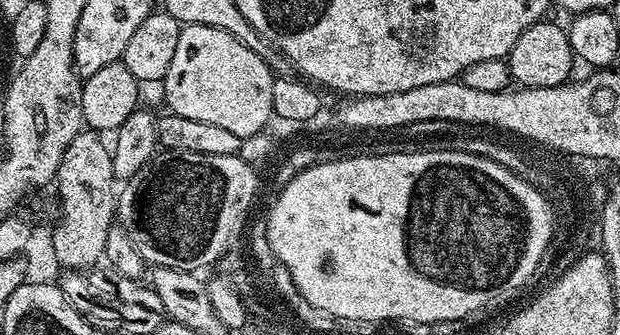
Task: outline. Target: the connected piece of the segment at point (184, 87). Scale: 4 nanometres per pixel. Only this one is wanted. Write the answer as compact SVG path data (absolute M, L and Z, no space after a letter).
M183 26L172 68L164 79L169 113L188 116L188 120L204 120L216 124L237 138L246 138L259 132L274 113L272 84L275 75L264 59L256 56L236 36L220 28Z

